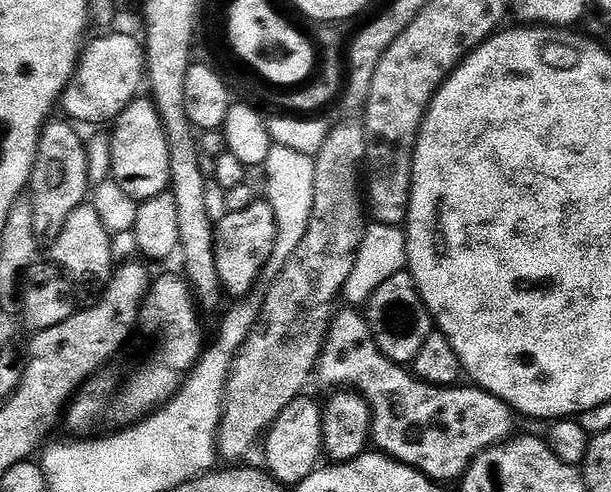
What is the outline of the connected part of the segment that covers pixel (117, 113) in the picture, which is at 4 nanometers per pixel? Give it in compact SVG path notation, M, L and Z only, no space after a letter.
M111 32L97 37L90 45L84 47L80 58L78 59L78 68L74 73L71 83L61 92L59 108L70 121L80 124L89 124L97 126L99 124L110 125L121 116L123 110L134 100L138 99L148 85L147 71L147 53L144 48L144 43L129 34L115 34Z

